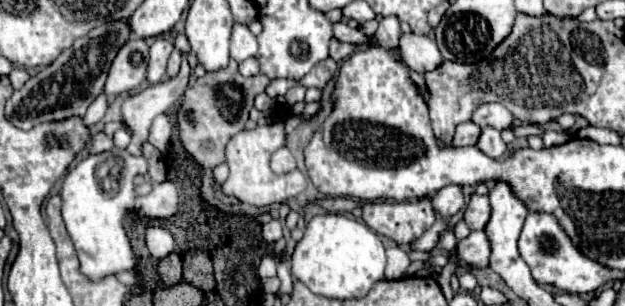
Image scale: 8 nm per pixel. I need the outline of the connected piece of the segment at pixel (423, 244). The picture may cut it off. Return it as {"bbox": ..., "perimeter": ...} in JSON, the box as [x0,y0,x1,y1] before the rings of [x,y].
{"bbox":[410,218,446,252],"perimeter":[[[438,218],[436,220],[436,224],[428,230],[428,232],[424,232],[414,244],[410,244],[412,246],[412,250],[420,250],[420,252],[430,252],[430,250],[434,250],[436,248],[436,242],[438,242],[438,236],[446,230],[446,220],[444,218]]]}

